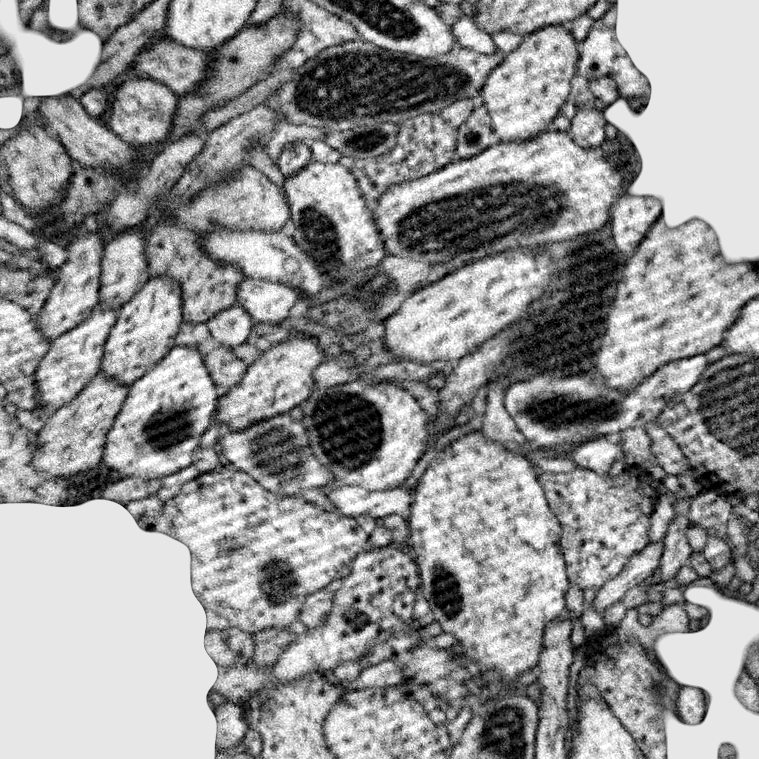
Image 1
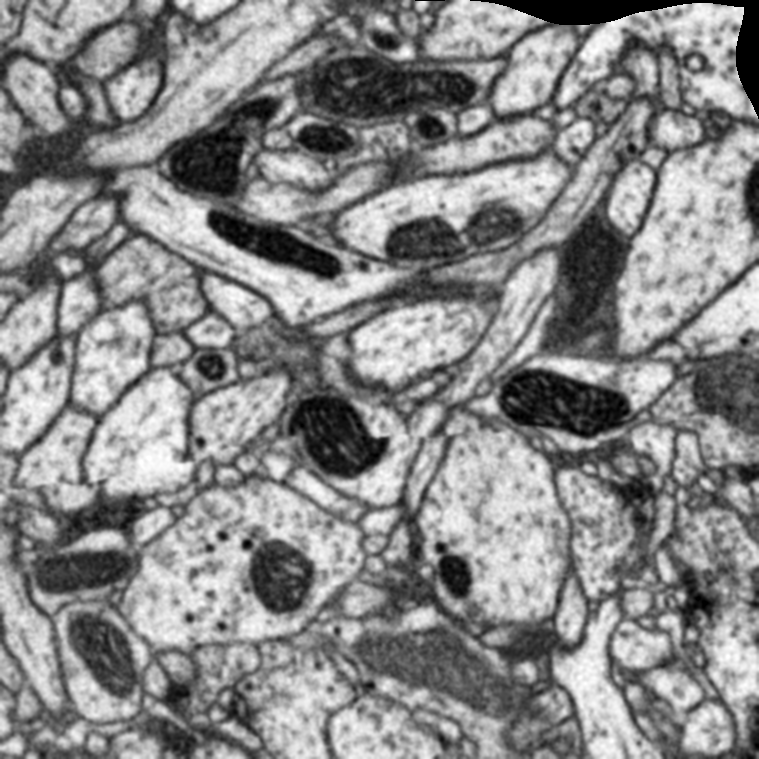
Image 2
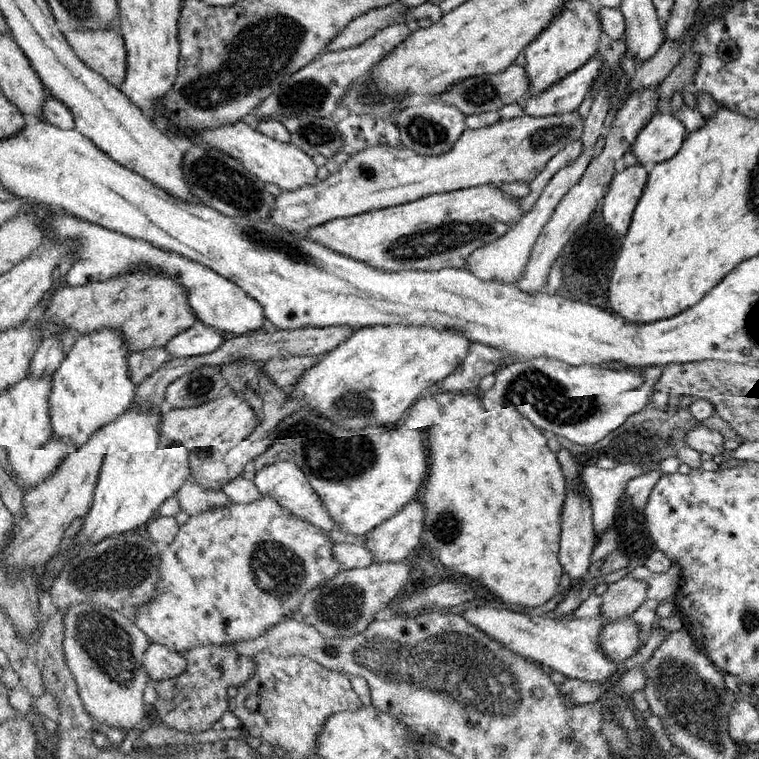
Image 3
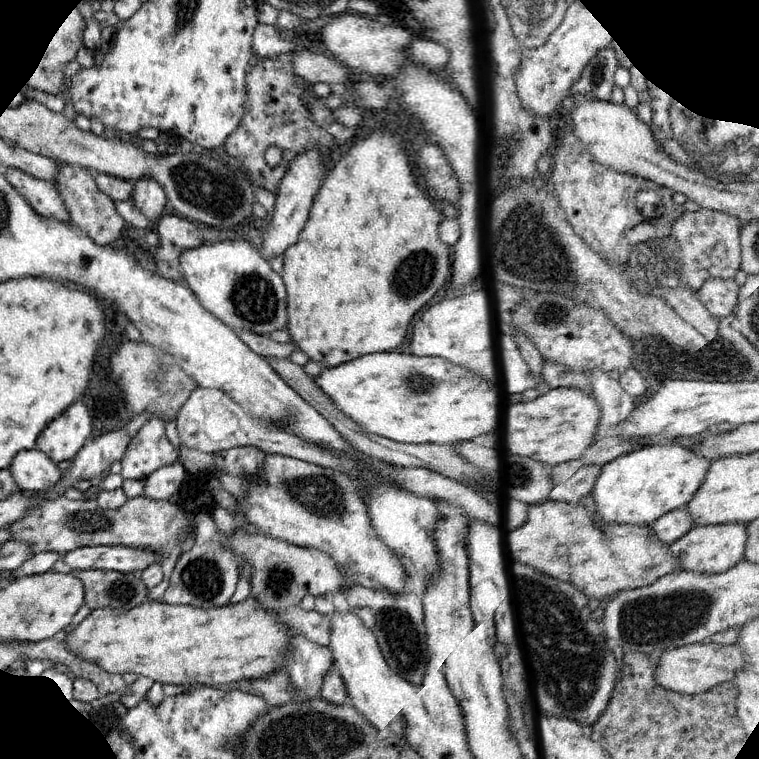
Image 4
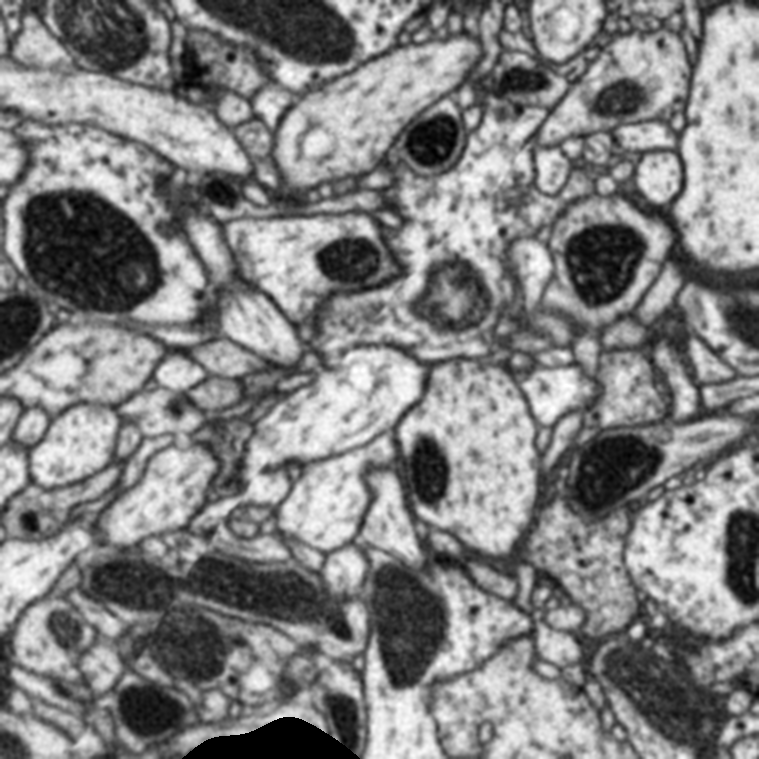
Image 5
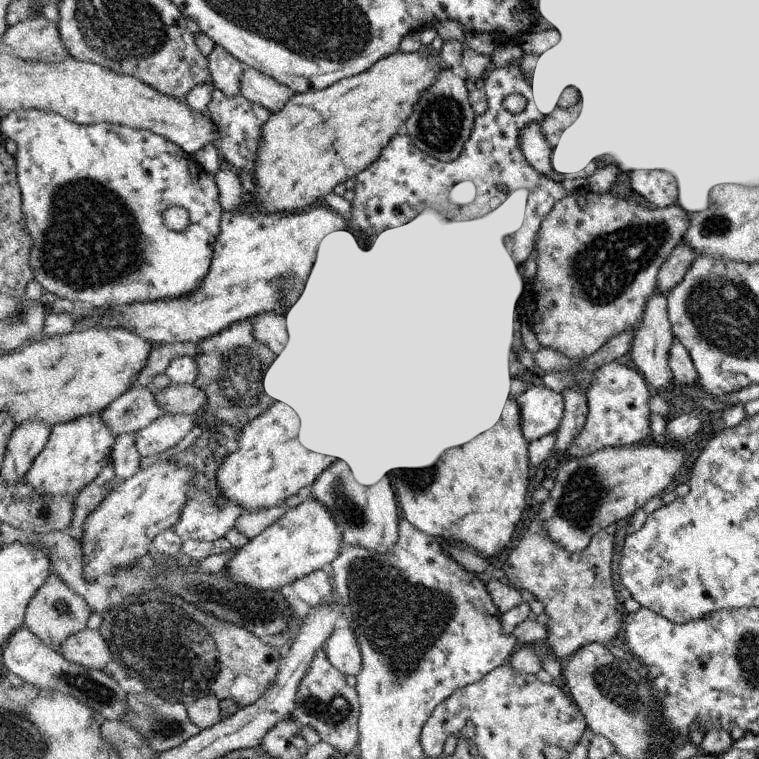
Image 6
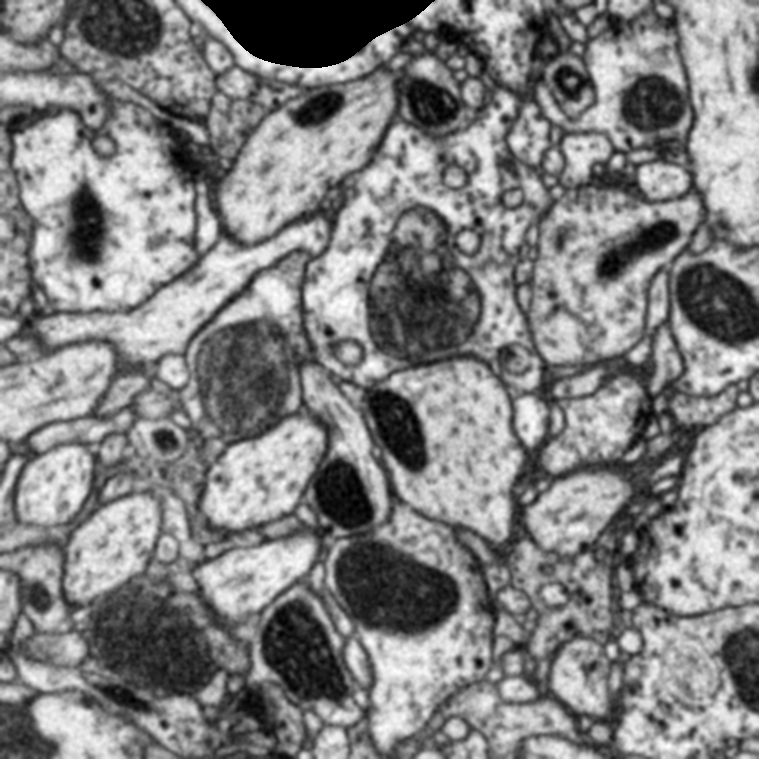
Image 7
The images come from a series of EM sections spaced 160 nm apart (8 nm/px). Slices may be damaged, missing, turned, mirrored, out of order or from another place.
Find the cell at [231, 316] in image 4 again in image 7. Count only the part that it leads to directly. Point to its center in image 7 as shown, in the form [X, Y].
[531, 420]

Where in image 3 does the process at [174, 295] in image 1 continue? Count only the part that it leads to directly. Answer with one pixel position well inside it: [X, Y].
[93, 387]

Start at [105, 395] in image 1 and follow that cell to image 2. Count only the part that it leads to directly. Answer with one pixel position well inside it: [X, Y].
[52, 476]

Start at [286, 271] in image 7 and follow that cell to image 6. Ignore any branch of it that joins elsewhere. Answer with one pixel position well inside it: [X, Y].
[242, 377]

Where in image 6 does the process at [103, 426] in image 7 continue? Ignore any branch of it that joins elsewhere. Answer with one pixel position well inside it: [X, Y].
[134, 411]

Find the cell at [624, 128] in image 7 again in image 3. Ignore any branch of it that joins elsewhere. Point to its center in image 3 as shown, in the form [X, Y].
[517, 150]

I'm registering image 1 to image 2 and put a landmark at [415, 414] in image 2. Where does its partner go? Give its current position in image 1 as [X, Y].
[424, 417]

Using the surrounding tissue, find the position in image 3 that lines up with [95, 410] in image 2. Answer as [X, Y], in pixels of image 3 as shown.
[86, 410]

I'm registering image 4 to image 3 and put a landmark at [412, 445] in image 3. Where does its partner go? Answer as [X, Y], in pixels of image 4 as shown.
[404, 344]

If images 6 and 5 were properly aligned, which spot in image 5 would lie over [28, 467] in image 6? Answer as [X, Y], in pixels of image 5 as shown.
[20, 478]

